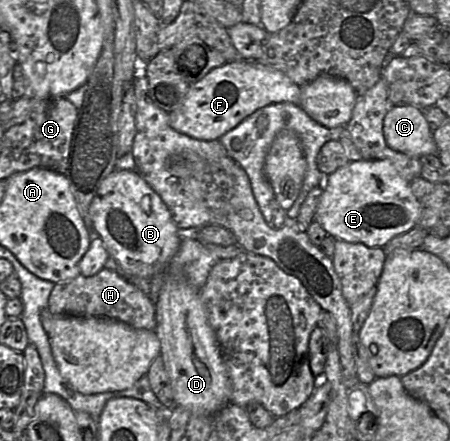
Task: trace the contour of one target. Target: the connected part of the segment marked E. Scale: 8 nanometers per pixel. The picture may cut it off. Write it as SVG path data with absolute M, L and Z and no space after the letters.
M360 159L349 161L326 176L326 186L314 214L317 221L336 239L360 242L368 247L384 247L393 237L417 226L421 207L414 196L410 182L403 178L389 160Z

